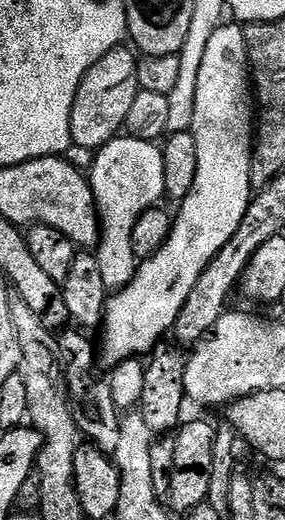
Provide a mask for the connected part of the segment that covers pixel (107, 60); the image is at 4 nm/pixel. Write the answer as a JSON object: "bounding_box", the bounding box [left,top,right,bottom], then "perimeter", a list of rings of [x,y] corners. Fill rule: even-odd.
{"bounding_box":[70,46,141,150],"perimeter":[[[121,46],[110,50],[110,54],[101,58],[88,71],[86,78],[82,78],[78,94],[74,98],[74,110],[70,114],[73,145],[97,150],[121,135],[126,114],[130,114],[134,98],[138,98],[141,92],[138,78],[139,65],[137,53],[131,47]]]}

